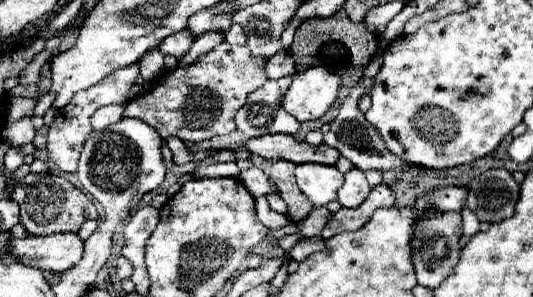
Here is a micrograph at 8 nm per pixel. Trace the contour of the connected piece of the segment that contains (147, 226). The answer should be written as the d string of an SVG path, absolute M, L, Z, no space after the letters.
M142 207L138 209L124 225L124 245L122 255L132 261L134 265L134 281L146 281L146 267L144 267L144 245L146 239L152 235L158 223L158 209Z

